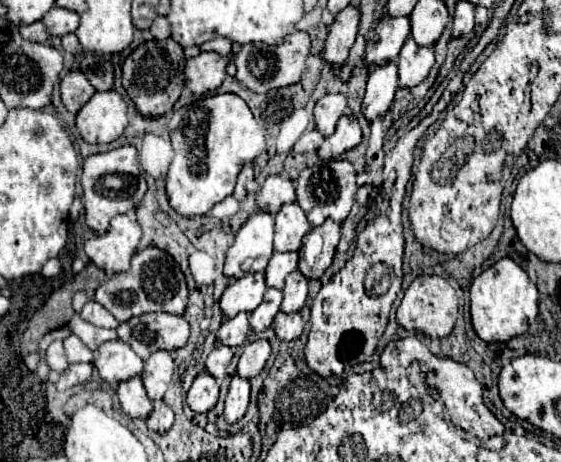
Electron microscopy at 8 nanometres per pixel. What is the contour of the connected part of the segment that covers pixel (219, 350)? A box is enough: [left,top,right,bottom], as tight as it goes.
[206,344,232,382]

